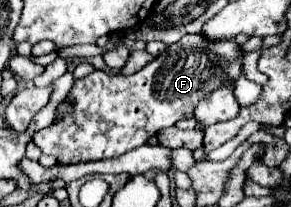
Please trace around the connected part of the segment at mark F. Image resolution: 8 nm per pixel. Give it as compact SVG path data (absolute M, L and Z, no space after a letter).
M203 33L183 35L177 43L169 45L159 57L155 57L151 63L147 63L141 71L133 75L113 77L101 69L95 69L93 73L75 79L71 93L67 97L67 101L71 103L71 111L53 125L37 131L33 135L33 143L39 145L45 155L55 155L59 163L79 163L79 161L119 157L135 147L145 145L151 135L157 135L161 129L175 125L179 119L193 117L195 105L203 97L209 97L215 89L227 83L235 83L241 75L241 67L243 67L243 49L235 39L211 41Z

